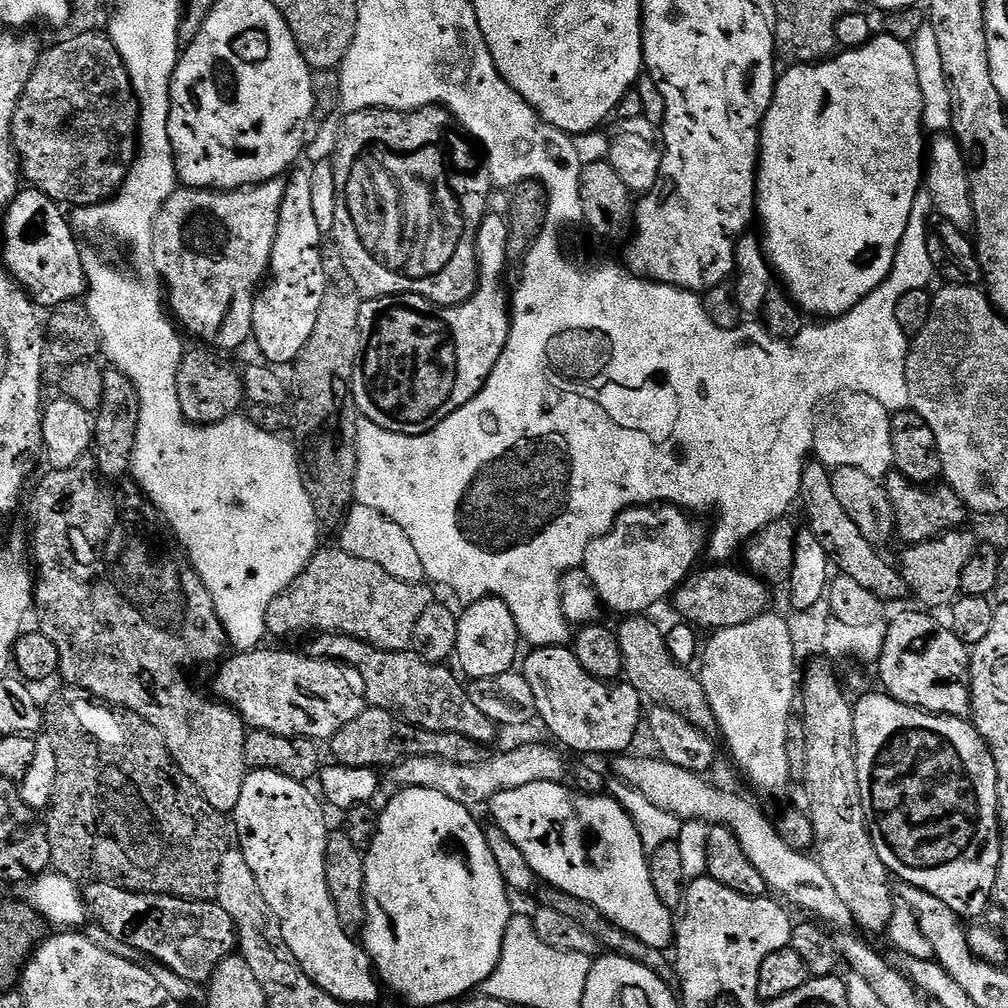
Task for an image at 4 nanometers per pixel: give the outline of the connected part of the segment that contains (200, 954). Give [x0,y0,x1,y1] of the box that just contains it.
[82,883,233,986]

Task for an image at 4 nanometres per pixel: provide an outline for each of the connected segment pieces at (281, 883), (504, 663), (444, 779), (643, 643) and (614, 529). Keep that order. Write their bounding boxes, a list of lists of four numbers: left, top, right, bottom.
[[230,770,381,1006],[454,598,518,681],[390,744,566,806],[615,616,714,729],[582,504,702,614]]

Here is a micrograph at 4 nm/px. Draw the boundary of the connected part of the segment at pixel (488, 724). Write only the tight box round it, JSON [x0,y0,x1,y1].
[306,634,497,746]

